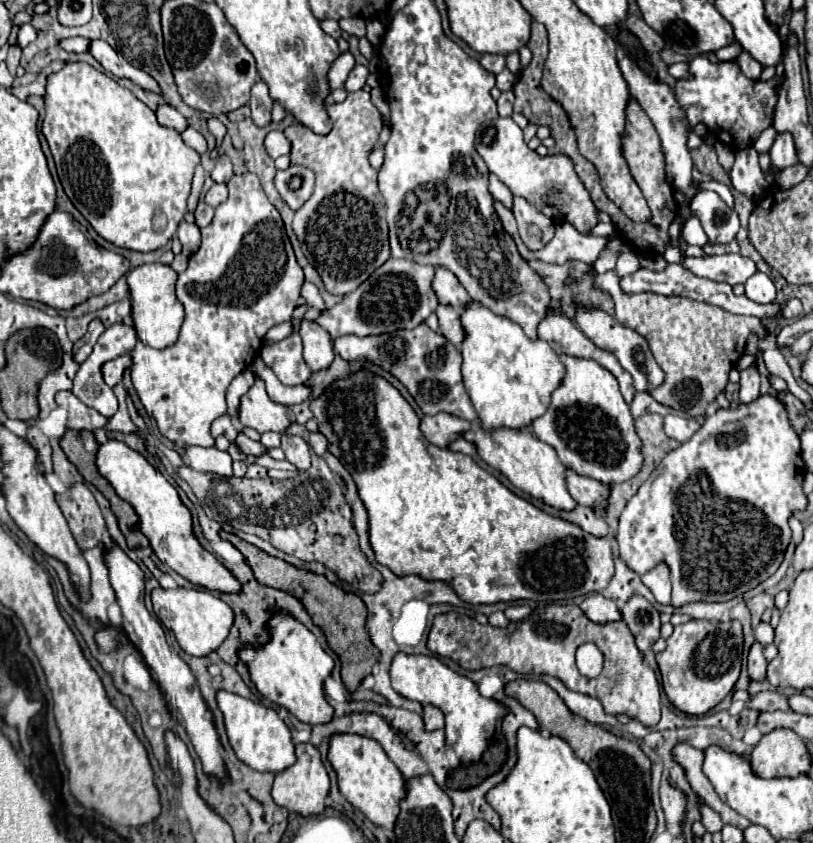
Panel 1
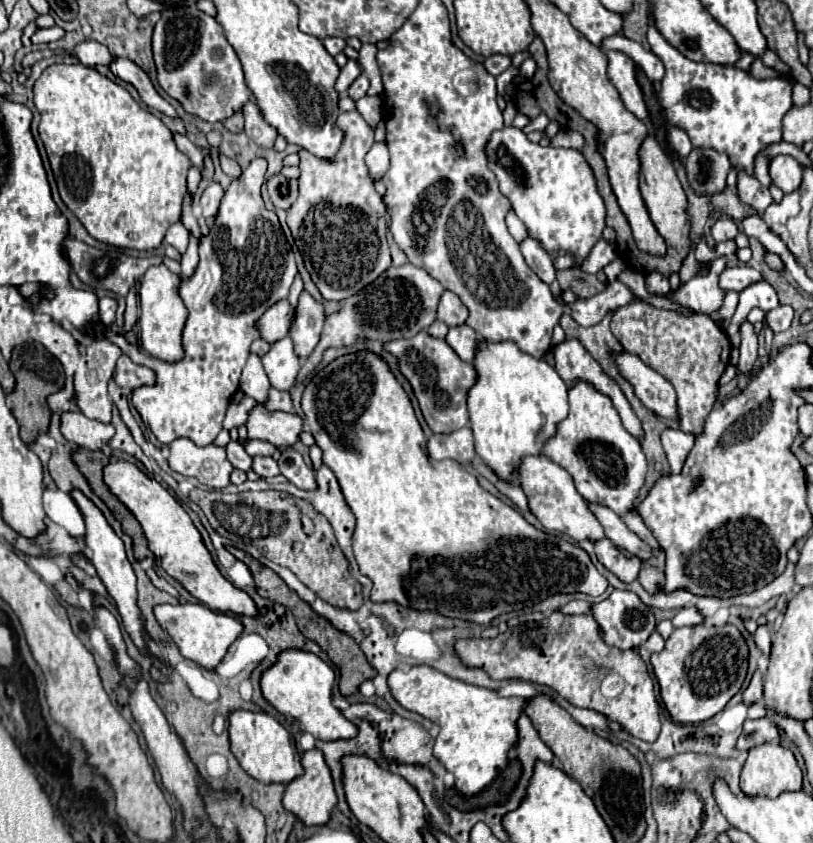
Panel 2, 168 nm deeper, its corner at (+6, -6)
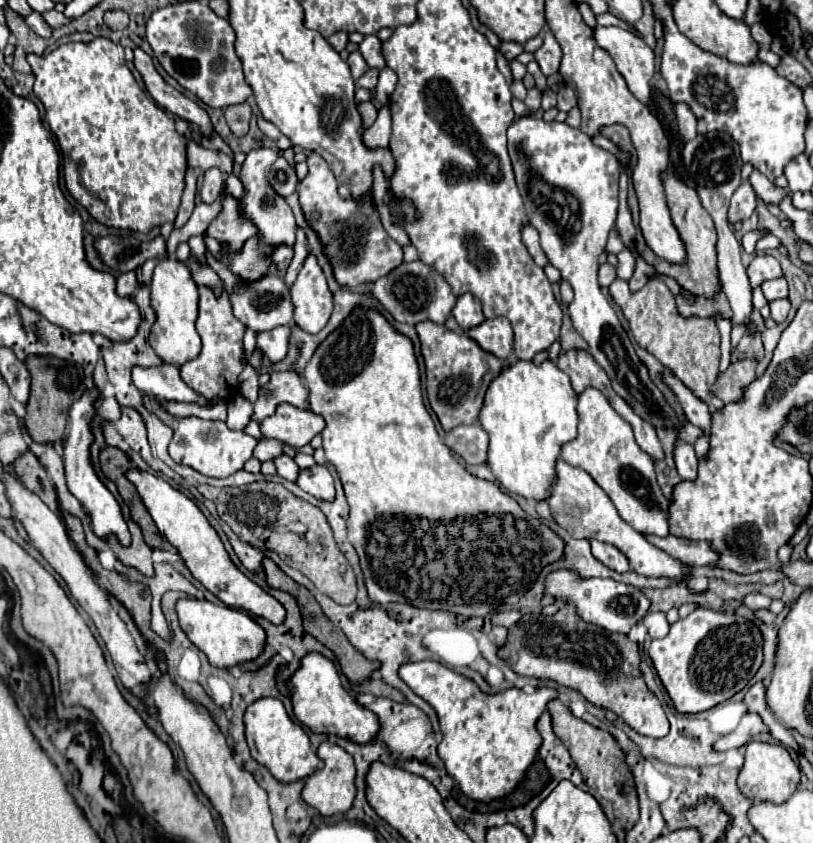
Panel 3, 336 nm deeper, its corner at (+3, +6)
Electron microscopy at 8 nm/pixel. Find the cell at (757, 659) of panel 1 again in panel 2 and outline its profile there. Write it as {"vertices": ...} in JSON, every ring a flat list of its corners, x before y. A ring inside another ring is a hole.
{"vertices":[[760,671,754,673,748,689,744,691,744,705,754,705,758,701,762,701,762,675,760,675]]}

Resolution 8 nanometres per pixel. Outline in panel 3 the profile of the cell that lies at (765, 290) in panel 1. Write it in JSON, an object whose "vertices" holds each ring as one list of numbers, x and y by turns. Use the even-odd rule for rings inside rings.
{"vertices":[[779,277,777,281,763,281,761,289,763,289,763,295,767,301,787,297,787,281,783,277]]}

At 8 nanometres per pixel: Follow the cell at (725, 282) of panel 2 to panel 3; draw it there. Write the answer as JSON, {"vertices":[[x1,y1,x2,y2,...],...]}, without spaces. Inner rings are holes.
{"vertices":[[757,255,751,265,747,267,747,277,751,281,753,287,761,285,763,281,767,279,777,279,781,277,781,267,779,267,779,261,773,259,771,255]]}

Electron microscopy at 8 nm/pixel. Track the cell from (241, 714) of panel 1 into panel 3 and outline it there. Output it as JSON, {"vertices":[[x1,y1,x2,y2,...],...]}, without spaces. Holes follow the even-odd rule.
{"vertices":[[267,697,267,699,257,699,245,709,245,737,247,745,251,749,251,757,261,763,263,767,269,769,269,773,279,779,281,783,291,783,305,779,311,775,315,769,319,769,323,763,311,749,309,737,303,731,303,727,287,715,283,703,279,699]]}

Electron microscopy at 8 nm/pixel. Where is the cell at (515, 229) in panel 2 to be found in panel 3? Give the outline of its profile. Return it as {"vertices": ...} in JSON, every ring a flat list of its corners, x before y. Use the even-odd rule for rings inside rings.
{"vertices":[[525,223,523,229,521,229,521,235,523,235,523,243,525,243,525,247,529,249,531,257,535,259,535,263,537,263,539,267,545,267,545,265,547,265,547,257,545,257,541,245,539,245,537,229,533,229,529,223]]}

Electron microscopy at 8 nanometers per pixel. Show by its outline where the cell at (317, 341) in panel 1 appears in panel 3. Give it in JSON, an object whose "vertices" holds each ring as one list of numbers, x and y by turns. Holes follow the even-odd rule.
{"vertices":[[313,255,305,259,297,281,291,287,291,297,295,305,295,325,307,333,319,333,331,317,333,295]]}

